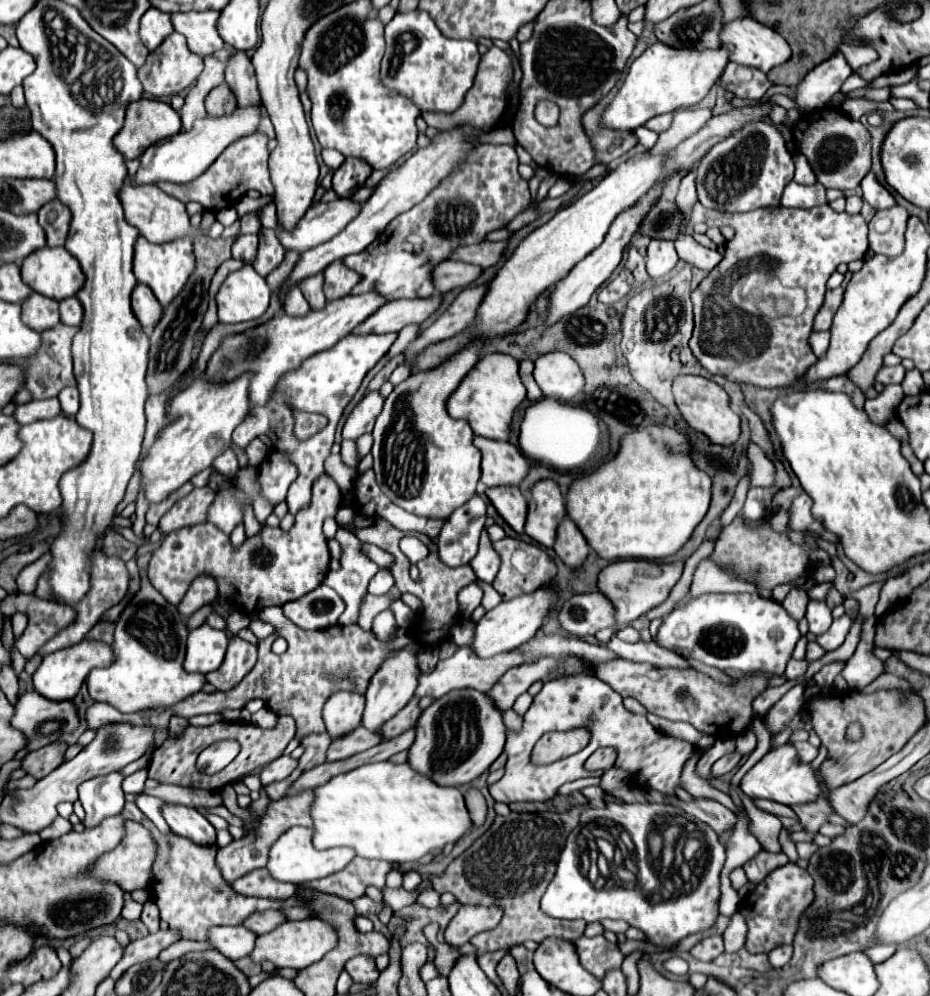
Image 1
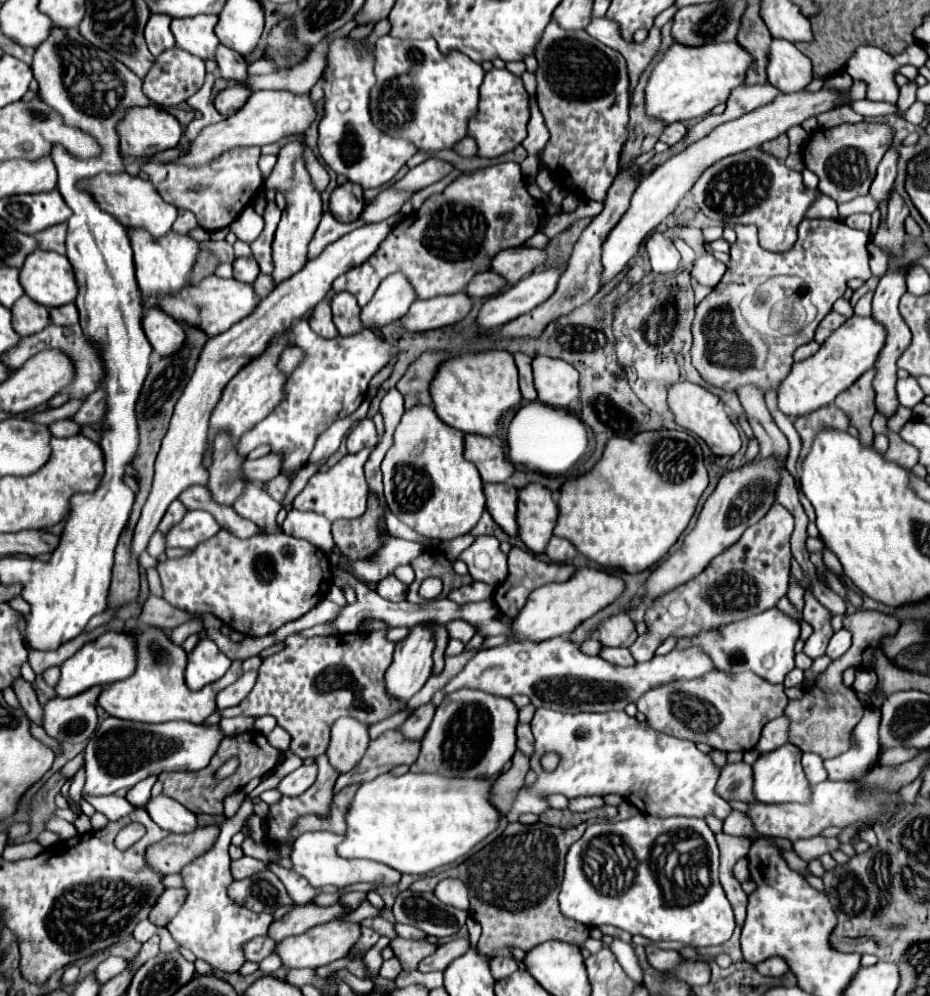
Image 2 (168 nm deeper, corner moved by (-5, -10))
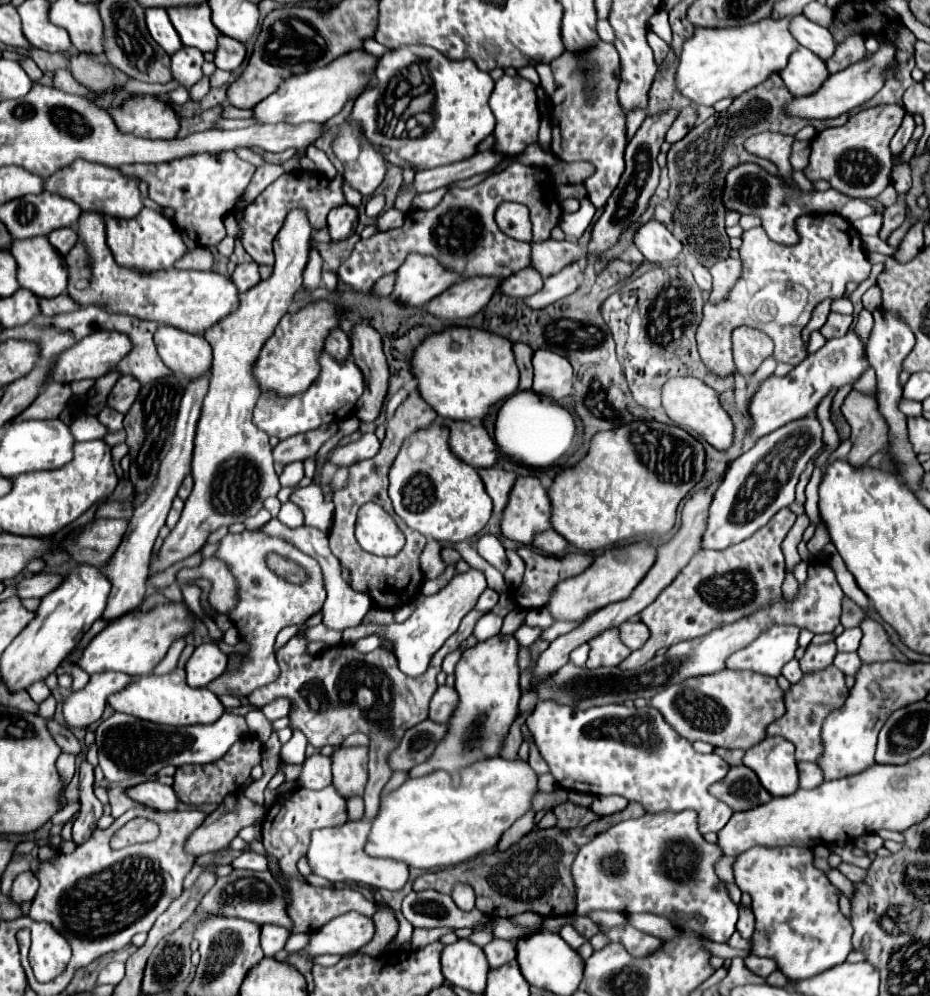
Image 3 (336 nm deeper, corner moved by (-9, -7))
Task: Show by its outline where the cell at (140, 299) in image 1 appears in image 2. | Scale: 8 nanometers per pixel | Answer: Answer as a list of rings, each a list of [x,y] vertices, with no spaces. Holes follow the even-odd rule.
[[[144,308],[142,328],[158,356],[166,356],[166,352],[174,352],[182,344],[182,326],[160,308]]]

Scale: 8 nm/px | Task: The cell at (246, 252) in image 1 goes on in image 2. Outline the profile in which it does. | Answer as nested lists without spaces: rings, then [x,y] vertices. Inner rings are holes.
[[[242,256],[234,260],[234,278],[242,280],[242,282],[254,282],[256,276],[260,274],[258,262],[254,260],[254,256]]]

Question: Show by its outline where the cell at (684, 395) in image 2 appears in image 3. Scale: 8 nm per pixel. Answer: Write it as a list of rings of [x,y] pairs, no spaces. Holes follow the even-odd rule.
[[[696,377],[668,379],[662,387],[662,407],[674,425],[696,431],[712,447],[728,449],[732,445],[734,425],[732,425],[728,413],[722,409],[720,401],[718,401],[718,393],[714,389],[710,389],[706,383],[702,383],[700,379],[696,379]]]

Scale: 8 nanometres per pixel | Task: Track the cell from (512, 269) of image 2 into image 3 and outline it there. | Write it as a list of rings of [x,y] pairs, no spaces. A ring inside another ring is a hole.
[[[548,239],[532,245],[532,267],[538,269],[542,277],[550,277],[572,261],[586,259],[586,255],[586,249],[582,249],[578,243]]]

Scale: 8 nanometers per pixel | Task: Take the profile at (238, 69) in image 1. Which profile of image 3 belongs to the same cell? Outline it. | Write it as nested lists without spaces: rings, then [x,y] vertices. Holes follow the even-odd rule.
[[[220,33],[218,47],[216,47],[216,59],[214,59],[216,67],[224,69],[224,71],[234,71],[234,69],[240,67],[244,57],[246,57],[244,43]]]

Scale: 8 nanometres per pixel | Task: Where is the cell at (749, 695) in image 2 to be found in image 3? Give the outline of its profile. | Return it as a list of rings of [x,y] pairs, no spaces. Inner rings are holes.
[[[730,671],[686,679],[650,699],[666,721],[688,741],[706,741],[714,747],[750,749],[766,737],[766,727],[784,713],[784,691],[774,677]]]

